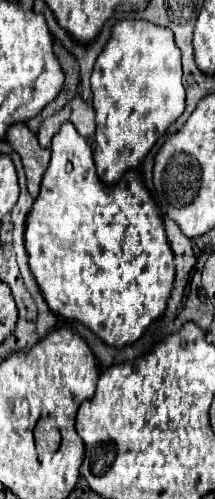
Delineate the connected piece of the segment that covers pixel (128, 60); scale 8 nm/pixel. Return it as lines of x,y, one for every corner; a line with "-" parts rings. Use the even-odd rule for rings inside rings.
122,19
114,25
110,41
96,59
92,71
92,95
96,111
96,135
94,135
94,163
98,177
106,185
120,181
122,173
140,165
144,155
152,149
158,137
172,125
184,111
184,85
180,49
174,43
174,33
166,27
158,27
150,21

